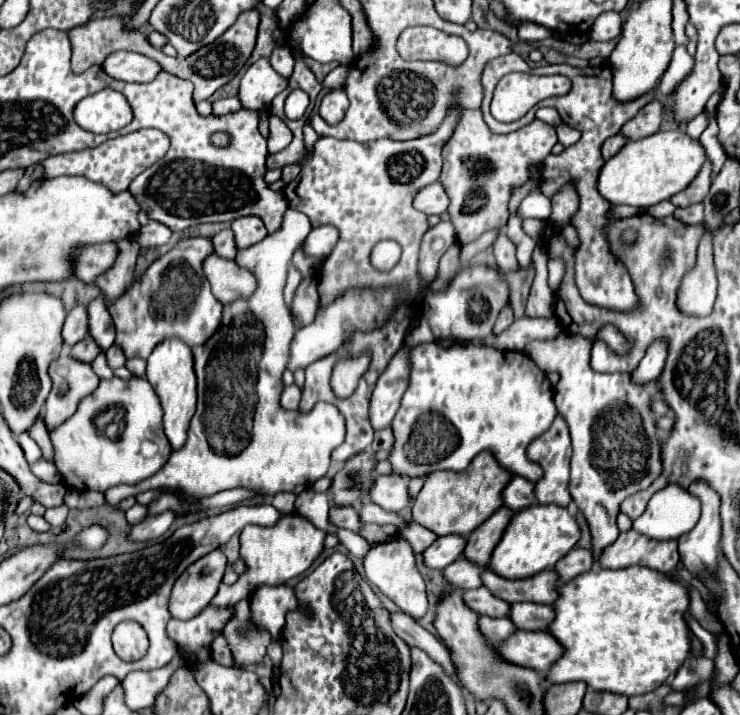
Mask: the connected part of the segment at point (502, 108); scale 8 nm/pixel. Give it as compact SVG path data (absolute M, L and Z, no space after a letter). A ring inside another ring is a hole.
M510 73L497 84L491 115L497 121L517 121L521 119L535 103L547 97L567 95L571 91L571 81L565 75L551 75L537 79L538 84L530 84L527 73Z

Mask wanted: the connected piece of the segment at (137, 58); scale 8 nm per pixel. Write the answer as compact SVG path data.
M115 51L103 61L103 71L119 81L129 83L149 83L153 81L161 67L153 59L147 59L139 53L127 53L127 51Z

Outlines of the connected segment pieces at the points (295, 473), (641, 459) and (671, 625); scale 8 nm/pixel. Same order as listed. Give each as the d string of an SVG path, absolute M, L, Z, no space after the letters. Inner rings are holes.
M287 209L283 229L267 235L261 243L237 251L235 261L257 275L257 291L251 299L239 301L243 309L237 315L241 317L239 323L237 319L235 323L221 323L207 343L191 349L197 375L197 413L191 421L185 447L175 451L161 471L143 483L106 490L108 504L115 505L141 491L159 487L171 487L193 497L211 497L233 487L255 489L265 495L275 495L279 491L301 493L329 471L331 451L343 443L343 415L339 415L337 407L321 401L315 403L309 413L301 413L283 411L279 405L283 391L281 377L289 363L289 347L295 333L289 309L283 301L287 265L311 230L311 223L303 213ZM211 447L217 453L231 451L233 455L215 455Z
M561 331L557 339L527 343L525 353L535 359L539 369L557 371L561 375L555 387L555 405L559 415L567 421L573 457L571 457L571 481L569 491L591 531L591 551L595 563L605 547L609 547L617 535L615 517L619 503L647 489L661 471L655 421L651 417L649 401L657 395L657 381L651 387L633 387L629 373L597 373L591 369L591 341L581 335Z
M647 567L587 571L569 583L557 585L557 595L559 597L553 605L555 619L549 623L547 633L561 643L563 655L545 675L547 683L583 681L595 691L609 691L627 697L643 695L673 677L691 655L689 625L683 619L683 613L689 607L687 589L673 579L667 579L663 573Z

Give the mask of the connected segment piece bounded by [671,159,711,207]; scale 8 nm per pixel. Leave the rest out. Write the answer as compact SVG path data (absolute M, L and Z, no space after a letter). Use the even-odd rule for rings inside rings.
M707 159L703 163L703 167L699 169L699 175L689 183L687 189L675 193L671 197L671 203L675 207L689 207L693 203L699 203L699 201L705 199L705 195L709 191L709 185L711 185L711 161Z

